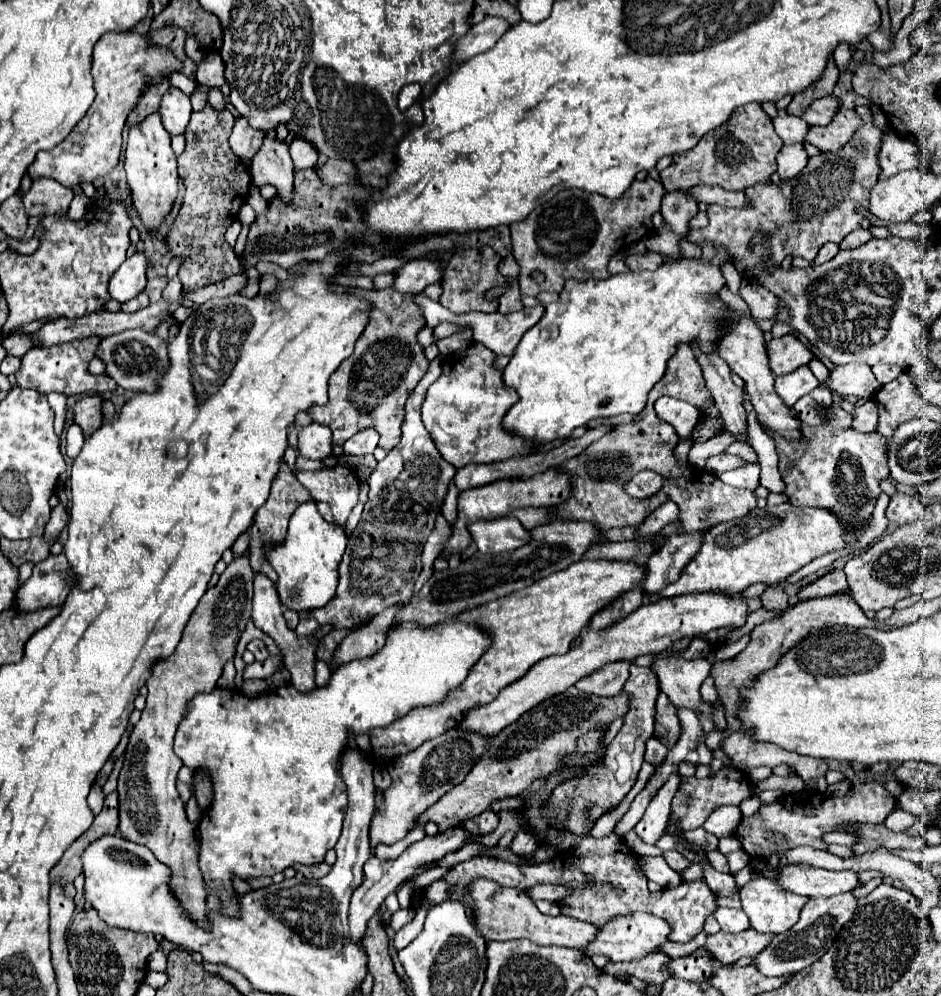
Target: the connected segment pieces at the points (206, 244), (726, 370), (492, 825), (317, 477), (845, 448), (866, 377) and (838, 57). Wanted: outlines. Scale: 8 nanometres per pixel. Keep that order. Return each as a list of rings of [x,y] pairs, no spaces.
[[[207,104],[201,112],[191,114],[189,126],[183,134],[187,146],[177,160],[179,176],[185,184],[185,200],[165,236],[165,246],[173,258],[183,260],[177,276],[185,292],[205,288],[241,272],[239,258],[223,238],[229,224],[237,218],[251,188],[247,164],[231,152],[227,142],[235,120],[237,118],[227,108],[217,112],[211,104]]]
[[[691,344],[697,362],[703,370],[707,390],[713,396],[713,404],[721,412],[725,420],[724,430],[731,434],[739,432],[739,440],[747,442],[747,414],[743,408],[743,388],[737,388],[731,380],[731,368],[725,364],[725,360],[717,354],[705,356],[697,344]]]
[[[485,810],[479,816],[475,816],[473,820],[465,820],[467,830],[473,832],[473,834],[477,834],[477,836],[493,832],[497,828],[497,824],[499,824],[499,814],[493,812],[493,810]]]
[[[337,464],[334,468],[323,470],[301,470],[295,476],[309,490],[313,500],[327,502],[331,506],[335,526],[345,526],[359,494],[359,478],[355,473]]]
[[[803,425],[801,431],[805,440],[789,442],[777,433],[765,430],[777,444],[779,468],[787,470],[789,464],[793,464],[791,472],[781,472],[787,484],[785,494],[789,494],[789,502],[795,506],[829,508],[849,526],[865,522],[875,508],[877,496],[881,494],[879,480],[889,476],[889,466],[885,460],[889,440],[877,432],[857,432],[853,426],[845,428],[845,432],[833,432],[830,426]]]
[[[847,364],[847,366],[835,366],[831,370],[829,388],[839,394],[855,394],[867,400],[867,398],[873,398],[881,386],[873,376],[871,366]]]
[[[841,44],[839,48],[837,48],[837,52],[833,54],[833,58],[835,58],[835,66],[839,68],[839,72],[843,74],[845,70],[847,70],[847,66],[849,66],[849,62],[851,62],[851,50],[849,50],[849,46],[845,44]]]

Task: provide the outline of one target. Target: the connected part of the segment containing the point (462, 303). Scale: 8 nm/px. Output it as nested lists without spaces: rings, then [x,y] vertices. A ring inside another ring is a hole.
[[[483,248],[483,250],[467,250],[467,252],[459,252],[455,254],[449,264],[447,264],[447,272],[441,280],[443,286],[443,294],[439,298],[441,306],[449,308],[455,314],[463,314],[463,312],[471,312],[471,310],[479,310],[479,312],[495,312],[497,310],[497,300],[489,302],[485,300],[485,292],[493,286],[501,286],[505,284],[505,278],[497,272],[497,264],[501,262],[501,258],[491,250],[491,248]]]

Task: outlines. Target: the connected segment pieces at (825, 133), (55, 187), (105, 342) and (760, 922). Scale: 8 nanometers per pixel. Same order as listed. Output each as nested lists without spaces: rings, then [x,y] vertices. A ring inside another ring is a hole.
[[[841,108],[829,126],[811,126],[805,140],[823,152],[837,150],[853,138],[853,132],[857,132],[861,124],[863,120],[855,114],[855,110]]]
[[[39,178],[39,180],[35,180],[31,190],[23,196],[23,204],[25,204],[25,210],[27,210],[29,218],[33,218],[33,216],[45,218],[45,216],[53,216],[53,212],[67,214],[71,200],[73,200],[73,192],[69,188],[63,188],[59,182],[55,182],[51,178]]]
[[[125,330],[121,334],[103,338],[97,356],[107,362],[105,374],[111,376],[121,388],[131,392],[157,392],[159,378],[169,368],[169,342],[161,340],[155,334],[143,332],[143,330]]]
[[[765,876],[747,882],[739,894],[751,928],[769,934],[781,934],[789,930],[799,920],[799,912],[805,906],[805,900],[809,900],[807,896],[789,894],[773,882],[769,884]]]

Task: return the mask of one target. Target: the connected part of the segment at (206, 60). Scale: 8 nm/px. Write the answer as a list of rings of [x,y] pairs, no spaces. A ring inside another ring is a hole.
[[[205,54],[203,60],[197,64],[197,80],[211,88],[219,88],[225,82],[223,68],[225,66],[219,54]]]

